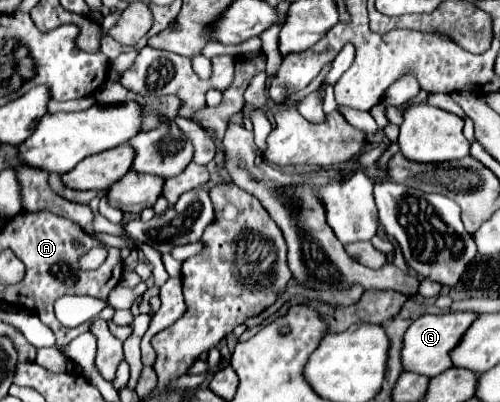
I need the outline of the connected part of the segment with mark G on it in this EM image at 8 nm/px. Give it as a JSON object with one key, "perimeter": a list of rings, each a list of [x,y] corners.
{"perimeter":[[[447,311],[441,315],[423,315],[417,321],[413,321],[413,325],[405,333],[403,351],[401,351],[405,371],[435,377],[447,371],[449,367],[453,367],[451,351],[453,347],[457,347],[457,343],[461,343],[461,337],[477,317],[479,313],[473,313],[473,311]]]}

